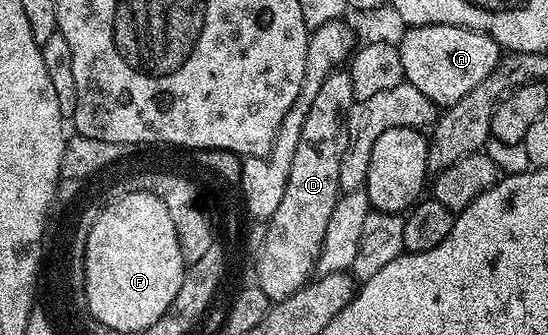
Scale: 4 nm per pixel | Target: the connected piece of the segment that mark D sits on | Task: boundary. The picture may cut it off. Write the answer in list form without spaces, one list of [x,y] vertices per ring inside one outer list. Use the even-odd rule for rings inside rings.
[[[346,71],[326,75],[310,111],[306,123],[302,123],[302,135],[294,150],[294,163],[290,167],[290,179],[286,179],[286,195],[278,203],[278,211],[267,222],[266,243],[261,247],[256,261],[255,284],[275,303],[294,295],[317,272],[317,261],[322,251],[323,239],[329,226],[334,205],[342,196],[338,183],[338,170],[342,168],[342,155],[348,149],[348,123],[346,115],[351,111],[356,96],[354,83]]]

